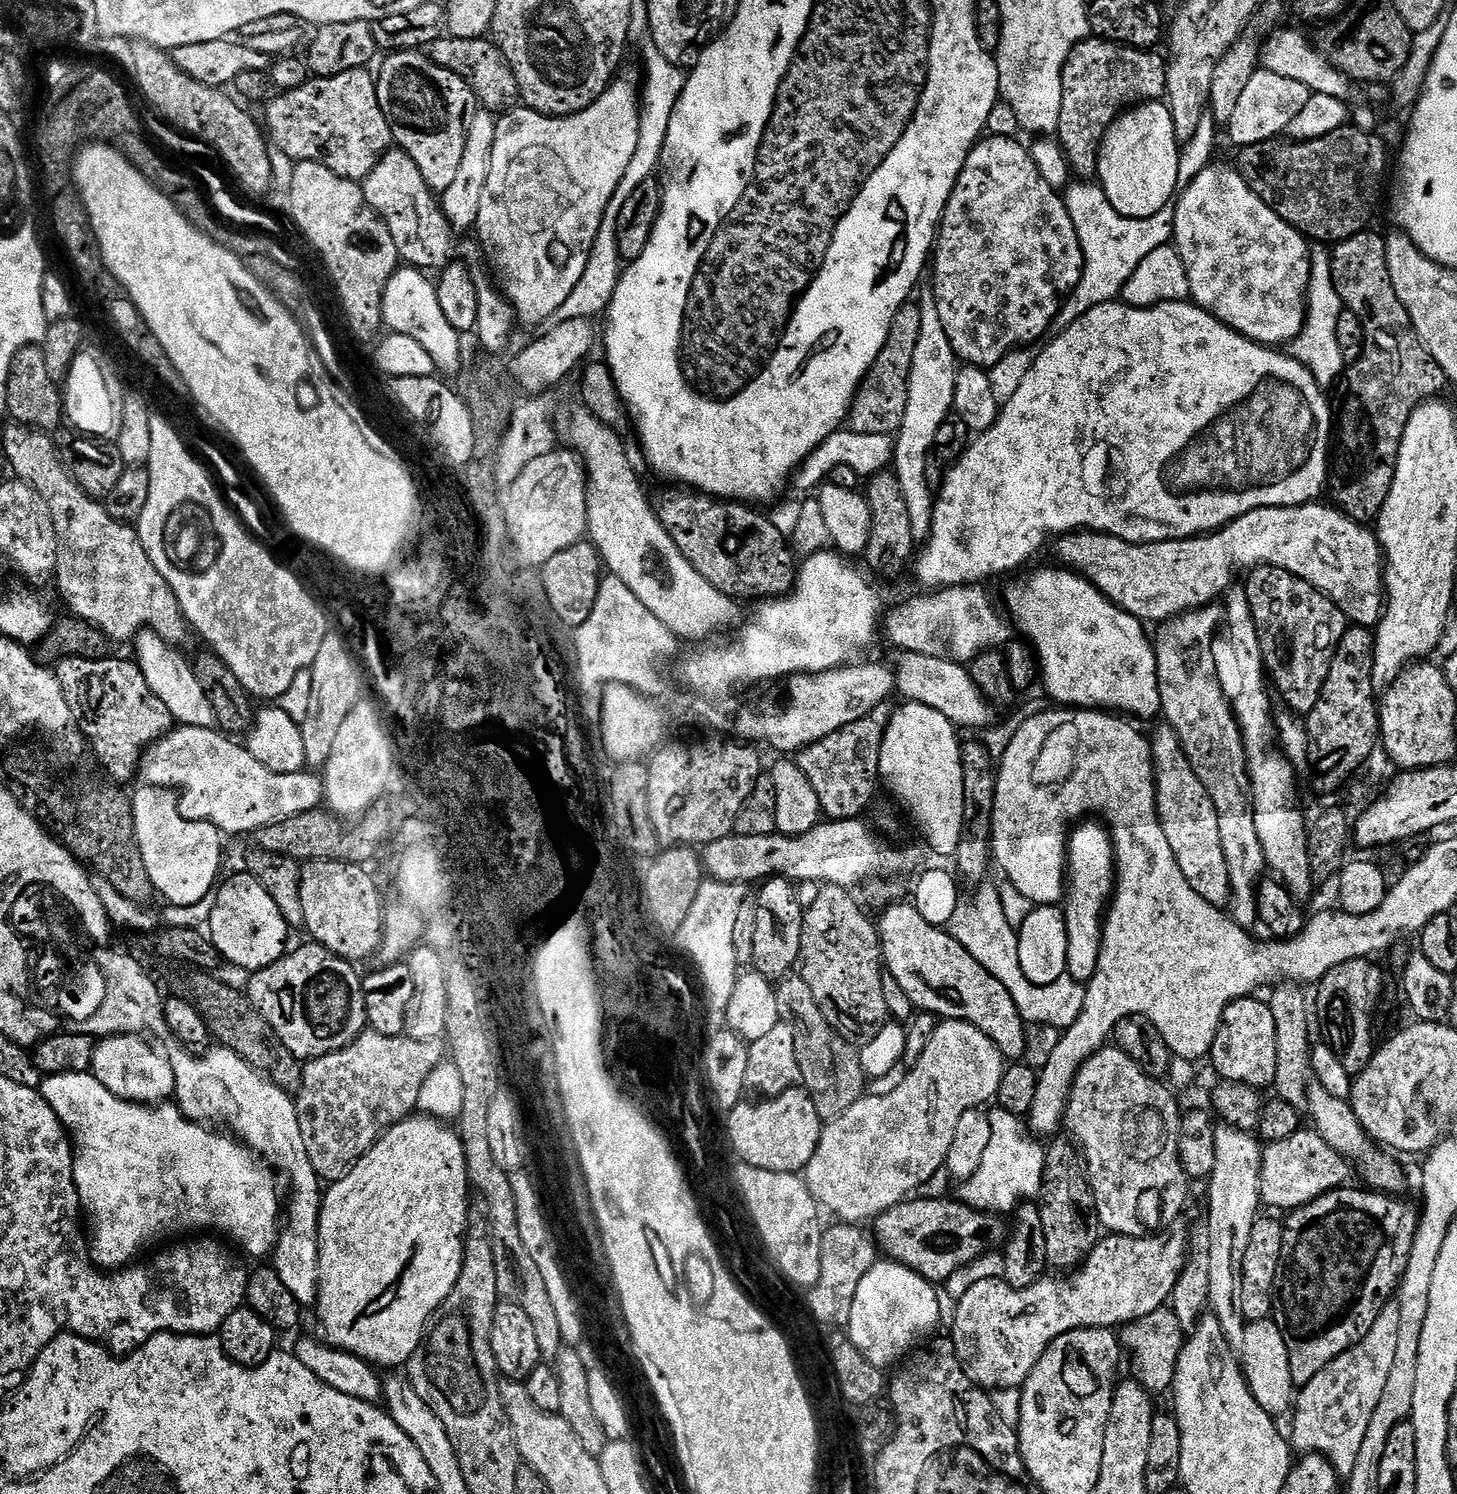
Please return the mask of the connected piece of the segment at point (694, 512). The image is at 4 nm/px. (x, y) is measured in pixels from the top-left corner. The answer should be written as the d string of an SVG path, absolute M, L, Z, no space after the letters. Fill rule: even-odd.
M676 490L680 492L668 492L665 494L664 497L661 498L660 504L657 503L655 505L656 515L660 518L660 524L661 526L668 531L670 534L670 538L674 538L674 546L678 546L678 550L682 554L682 558L686 558L686 562L690 562L690 566L694 566L694 570L698 570L698 574L702 574L702 578L706 578L706 582L710 582L710 586L714 586L714 590L718 590L722 594L726 594L727 596L731 596L733 600L737 602L743 602L743 600L752 600L751 602L759 602L761 600L766 600L769 598L779 598L781 596L787 596L789 592L791 592L793 586L796 584L796 573L798 571L798 560L795 560L794 557L792 557L792 552L790 549L788 549L788 542L790 542L789 537L787 535L784 535L779 532L775 528L775 526L772 524L771 519L767 515L760 513L760 512L754 512L754 511L760 511L755 510L753 507L747 506L746 504L742 502L729 502L727 500L721 500L719 498L713 498L711 496L704 495L703 492L697 492L695 490Z

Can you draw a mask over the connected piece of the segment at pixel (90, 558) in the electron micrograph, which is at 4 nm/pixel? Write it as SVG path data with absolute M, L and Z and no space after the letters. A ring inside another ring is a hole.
M9 423L4 432L4 456L12 467L11 475L17 480L24 480L46 502L50 518L56 531L56 571L54 581L60 587L60 596L68 603L67 611L74 616L81 616L86 622L98 626L109 641L135 641L138 633L151 630L157 632L166 643L180 646L190 636L190 625L180 609L174 590L158 574L154 562L140 545L139 531L132 524L124 524L112 517L107 507L97 497L87 496L72 480L72 475L60 460L53 437L47 431L27 428L25 424Z

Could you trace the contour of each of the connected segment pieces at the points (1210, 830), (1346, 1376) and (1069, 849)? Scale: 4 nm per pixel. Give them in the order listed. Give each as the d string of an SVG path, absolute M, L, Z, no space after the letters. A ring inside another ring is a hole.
M1161 723L1156 733L1151 733L1152 770L1156 783L1156 813L1160 819L1162 830L1166 834L1166 842L1170 842L1170 850L1174 850L1174 858L1178 862L1178 870L1182 870L1182 878L1190 882L1190 890L1198 894L1198 898L1206 898L1215 908L1223 909L1232 899L1230 876L1226 870L1226 854L1222 854L1222 838L1218 831L1218 814L1214 810L1214 802L1210 802L1210 794L1206 794L1206 786L1198 782L1198 776L1188 764L1184 752L1180 749L1180 740L1168 723Z
M1390 1302L1382 1310L1382 1314L1378 1314L1378 1322L1374 1322L1374 1326L1370 1326L1370 1334L1366 1334L1366 1338L1362 1338L1350 1350L1346 1350L1338 1358L1334 1358L1334 1362L1330 1362L1330 1366L1326 1366L1322 1370L1318 1370L1318 1374L1314 1374L1314 1378L1310 1378L1308 1384L1303 1385L1299 1389L1298 1395L1294 1400L1294 1413L1296 1417L1292 1420L1292 1436L1290 1432L1290 1444L1297 1453L1315 1454L1325 1456L1327 1460L1334 1466L1336 1475L1341 1478L1347 1478L1354 1470L1354 1462L1358 1462L1358 1450L1362 1450L1362 1438L1366 1438L1366 1426L1370 1426L1370 1418L1374 1414L1378 1402L1382 1399L1382 1390L1386 1390L1386 1377L1389 1376L1391 1368L1394 1367L1394 1353L1398 1347L1398 1310L1399 1303Z
M1084 822L1071 829L1066 840L1066 899L1062 904L1066 930L1068 931L1068 975L1079 982L1092 979L1100 957L1100 933L1104 923L1106 909L1114 891L1114 873L1116 857L1112 851L1112 838L1103 823Z

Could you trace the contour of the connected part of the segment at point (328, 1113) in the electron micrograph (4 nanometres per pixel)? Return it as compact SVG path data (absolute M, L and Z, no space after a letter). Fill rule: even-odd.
M366 1030L350 1046L346 1046L342 1050L334 1050L330 1054L307 1061L303 1065L304 1073L301 1076L300 1089L294 1093L294 1099L296 1102L296 1113L298 1114L298 1130L302 1130L302 1142L306 1146L306 1158L310 1158L310 1166L314 1166L314 1170L319 1174L321 1181L335 1182L341 1180L376 1145L377 1140L389 1128L393 1128L401 1120L406 1120L409 1116L413 1115L417 1111L416 1104L418 1096L421 1093L422 1084L426 1082L426 1078L430 1077L430 1072L445 1060L446 1048L443 1043L435 1040L412 1040L409 1036L405 1035L383 1036L377 1032Z

